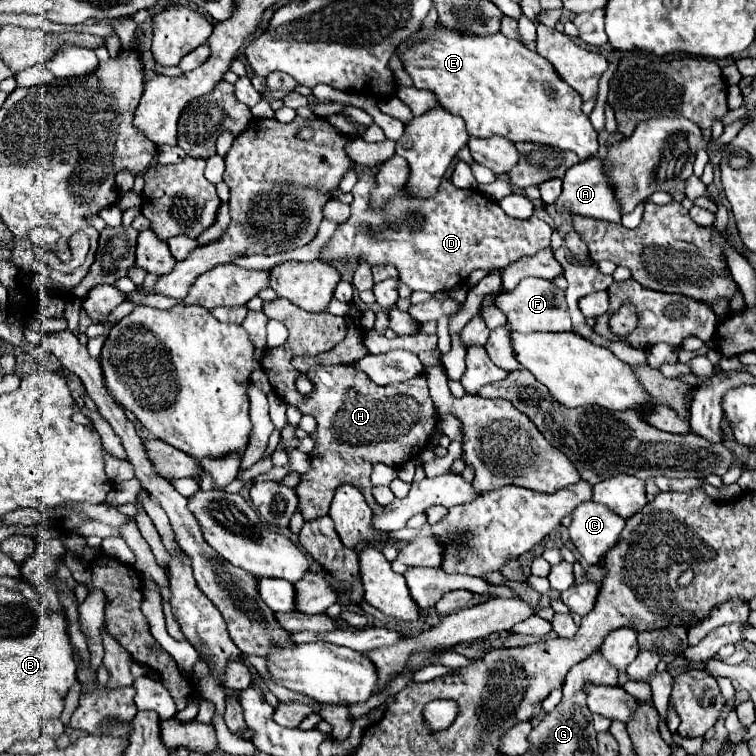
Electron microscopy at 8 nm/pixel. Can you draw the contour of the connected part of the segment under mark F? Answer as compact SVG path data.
M527 277L521 281L513 291L505 291L497 297L495 305L507 315L509 327L519 333L533 333L533 331L569 331L571 319L565 303L565 291L553 287L545 279Z

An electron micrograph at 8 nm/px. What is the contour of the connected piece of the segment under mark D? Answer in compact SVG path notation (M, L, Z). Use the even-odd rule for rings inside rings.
M369 171L359 177L357 185L353 187L353 203L351 203L351 217L343 225L337 227L335 235L325 243L325 247L319 253L319 261L331 263L331 261L367 261L373 265L395 265L399 271L399 281L403 281L413 291L451 291L455 287L455 281L461 283L469 277L473 269L485 269L495 267L501 269L509 265L511 261L517 261L519 257L539 253L549 247L553 229L541 221L537 215L531 215L529 219L515 219L503 213L503 209L483 197L479 191L467 191L457 189L449 179L443 179L443 185L439 185L439 193L435 197L427 197L427 201L415 201L415 197L403 197L403 187L395 197L391 197L381 207L371 205L371 193L377 187L377 173Z

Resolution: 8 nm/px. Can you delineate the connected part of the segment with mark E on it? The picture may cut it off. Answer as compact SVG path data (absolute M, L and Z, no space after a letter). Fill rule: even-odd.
M441 25L435 27L435 31L427 41L419 41L417 33L407 43L401 43L399 51L403 51L401 59L405 63L405 71L413 79L413 85L417 89L433 91L447 111L463 117L469 135L473 137L501 135L513 143L529 141L539 145L551 145L559 147L561 151L573 151L579 157L579 161L587 161L589 157L597 155L599 149L597 131L593 129L589 117L581 111L583 99L579 97L579 93L575 93L575 89L571 89L563 79L559 79L559 75L555 73L555 69L551 69L551 63L545 57L539 57L523 43L507 39L503 33L487 37L461 35ZM411 41L417 41L417 45L405 49L407 43Z

